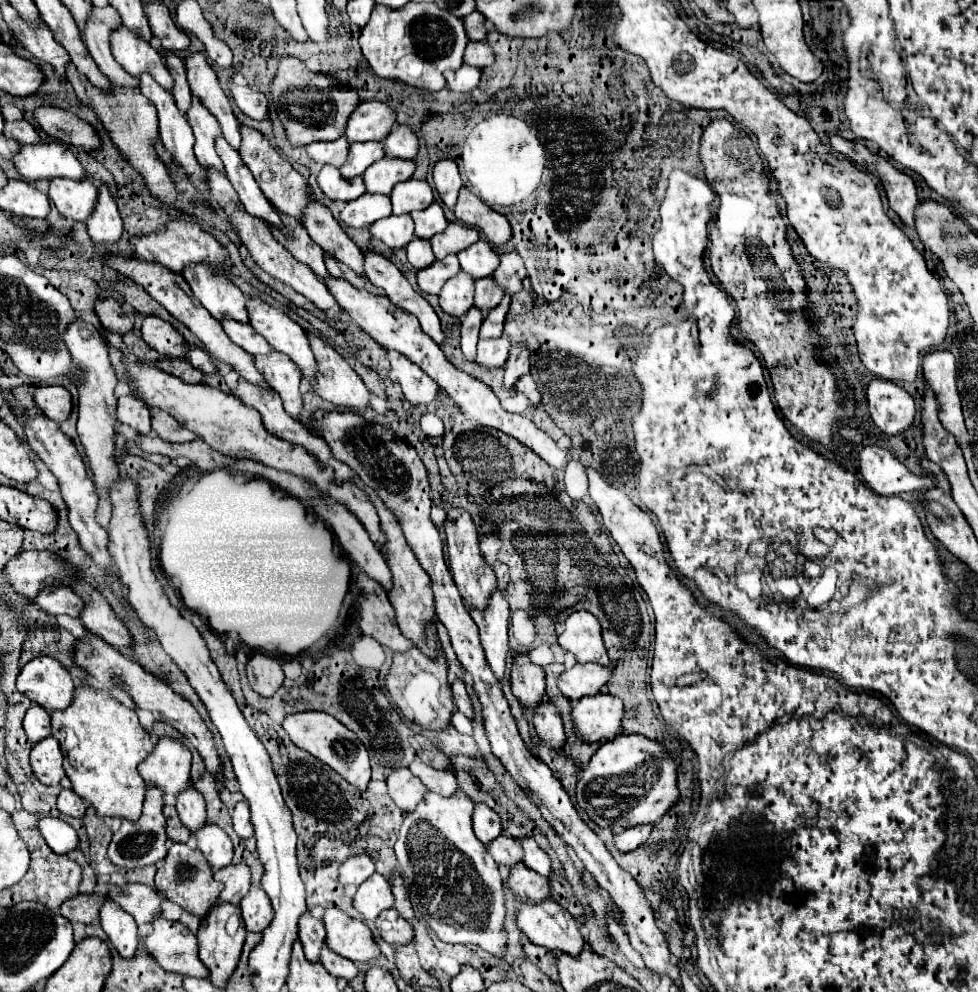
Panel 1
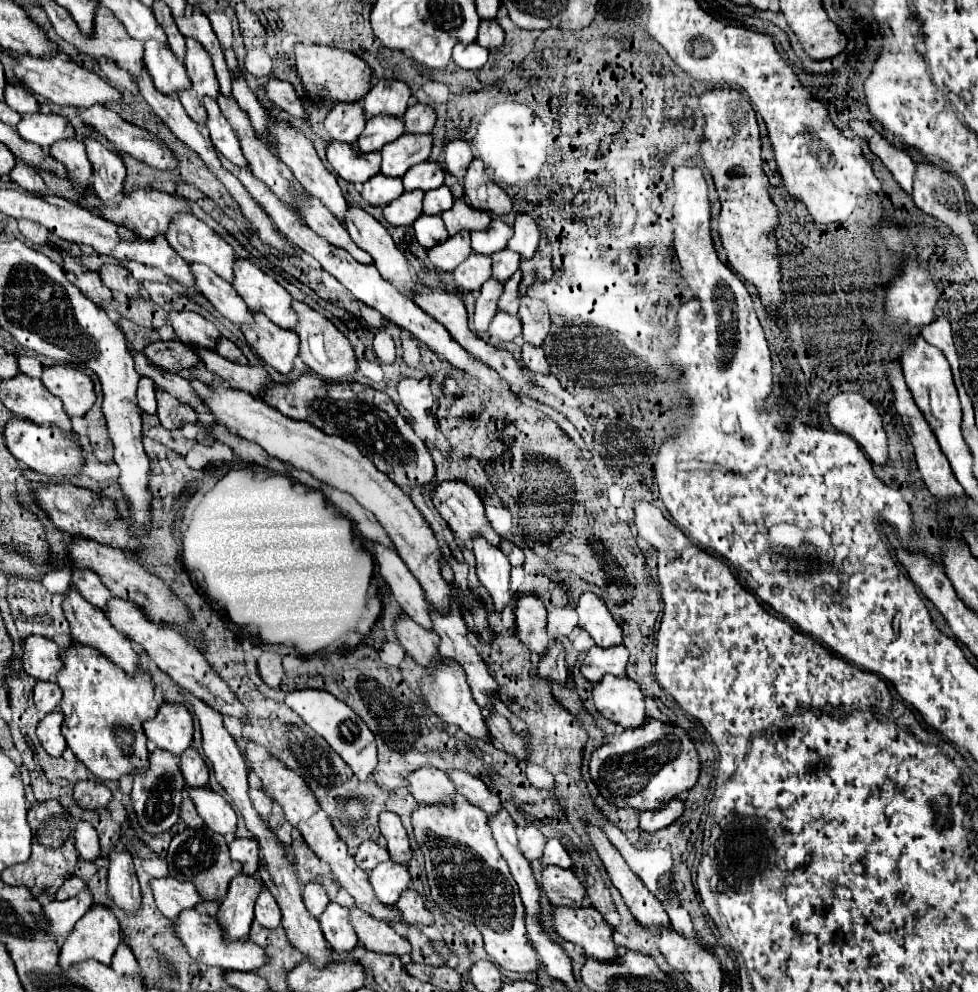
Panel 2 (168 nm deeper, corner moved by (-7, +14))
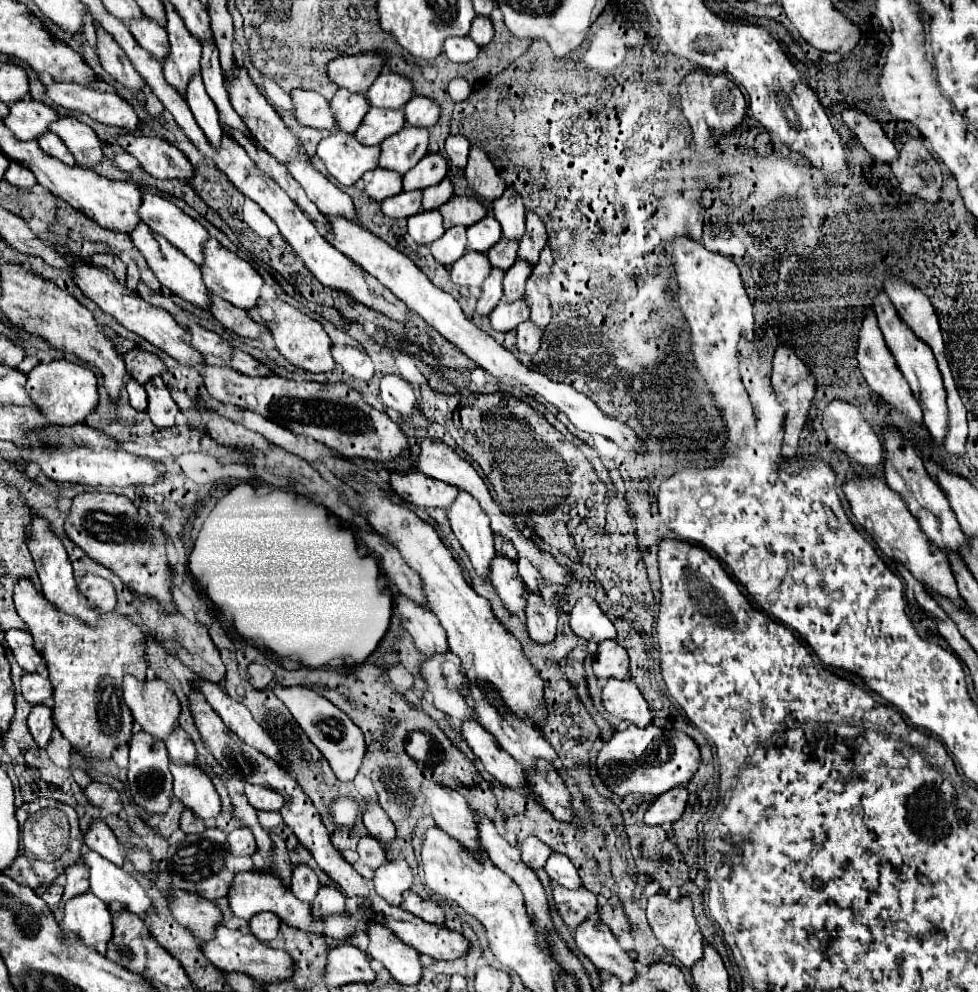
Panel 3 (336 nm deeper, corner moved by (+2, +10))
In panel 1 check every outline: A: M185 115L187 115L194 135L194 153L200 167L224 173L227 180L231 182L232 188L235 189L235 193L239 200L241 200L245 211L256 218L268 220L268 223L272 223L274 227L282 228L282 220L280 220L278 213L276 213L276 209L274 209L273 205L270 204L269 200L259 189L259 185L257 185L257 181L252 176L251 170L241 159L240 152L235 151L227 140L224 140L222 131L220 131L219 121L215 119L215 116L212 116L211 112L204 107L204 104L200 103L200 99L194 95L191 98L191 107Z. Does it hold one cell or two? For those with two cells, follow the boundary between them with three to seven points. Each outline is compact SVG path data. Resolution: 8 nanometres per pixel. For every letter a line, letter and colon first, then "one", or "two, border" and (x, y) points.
A: two, border (221, 135), (214, 141), (214, 148), (222, 163), (224, 172)

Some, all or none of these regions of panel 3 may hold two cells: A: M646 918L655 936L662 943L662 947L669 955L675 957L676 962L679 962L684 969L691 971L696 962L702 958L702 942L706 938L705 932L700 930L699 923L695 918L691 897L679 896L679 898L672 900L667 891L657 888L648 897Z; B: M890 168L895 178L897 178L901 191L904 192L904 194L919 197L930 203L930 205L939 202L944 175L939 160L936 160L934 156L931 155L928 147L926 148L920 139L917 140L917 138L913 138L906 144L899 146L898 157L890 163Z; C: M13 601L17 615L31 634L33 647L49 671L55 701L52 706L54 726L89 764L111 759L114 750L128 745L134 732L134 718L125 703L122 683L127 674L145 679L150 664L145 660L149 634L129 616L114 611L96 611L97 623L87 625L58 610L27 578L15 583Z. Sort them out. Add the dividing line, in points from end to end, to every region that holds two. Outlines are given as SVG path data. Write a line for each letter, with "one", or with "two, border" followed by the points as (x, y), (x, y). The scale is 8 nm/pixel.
A: one
B: one
C: one

